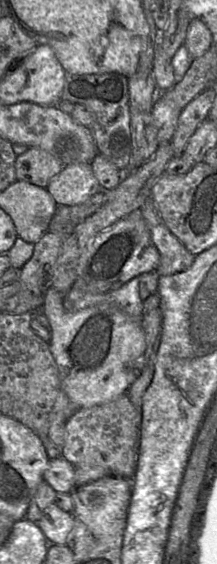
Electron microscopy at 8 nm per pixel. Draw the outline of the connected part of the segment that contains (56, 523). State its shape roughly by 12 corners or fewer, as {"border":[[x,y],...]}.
{"border":[[52,503],[35,524],[50,544],[66,545],[73,513]]}

